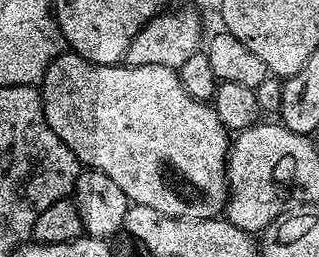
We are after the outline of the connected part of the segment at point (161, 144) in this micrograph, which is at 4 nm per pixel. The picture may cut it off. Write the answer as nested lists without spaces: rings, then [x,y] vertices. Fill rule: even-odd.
[[[65,50],[54,58],[51,66],[47,66],[45,76],[39,85],[39,91],[45,117],[51,130],[55,130],[55,134],[59,134],[61,141],[74,152],[86,169],[107,174],[107,178],[111,178],[111,182],[115,182],[115,186],[119,186],[119,190],[123,190],[123,194],[130,202],[151,206],[151,210],[159,210],[161,216],[191,218],[192,220],[212,220],[224,213],[227,199],[225,165],[229,159],[230,133],[215,114],[215,110],[206,101],[191,98],[191,94],[187,94],[187,90],[183,90],[181,80],[174,69],[167,66],[135,66],[130,68],[115,64],[92,64],[90,60],[83,59],[76,52]]]

